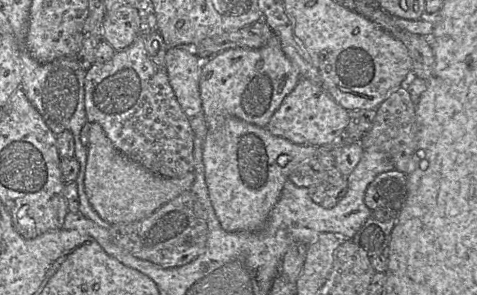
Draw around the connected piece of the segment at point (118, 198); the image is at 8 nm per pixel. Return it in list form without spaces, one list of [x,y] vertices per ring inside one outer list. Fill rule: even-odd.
[[[91,123],[84,188],[93,210],[108,224],[132,223],[146,218],[175,197],[190,191],[194,179],[193,172],[167,178],[147,170],[119,152],[99,123]]]

